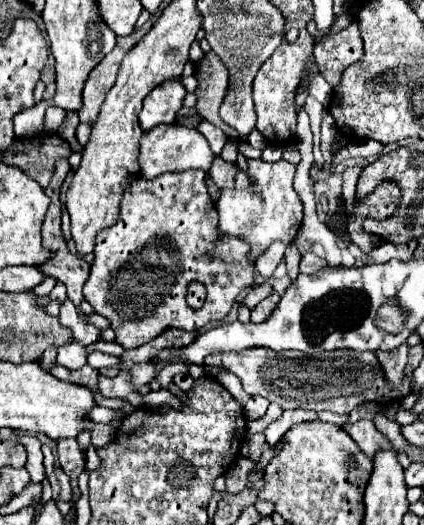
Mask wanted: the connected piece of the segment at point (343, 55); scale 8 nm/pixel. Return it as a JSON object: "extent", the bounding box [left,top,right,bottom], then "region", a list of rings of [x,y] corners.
{"extent":[313,22,363,88],"region":[[[351,22],[347,28],[335,34],[323,36],[313,48],[319,70],[331,88],[337,88],[343,76],[343,70],[363,58],[363,38],[359,24]]]}

